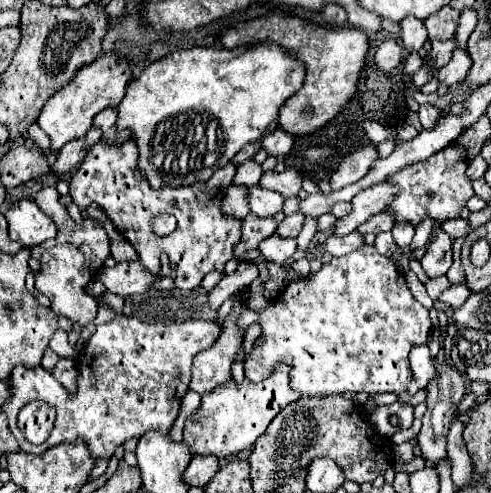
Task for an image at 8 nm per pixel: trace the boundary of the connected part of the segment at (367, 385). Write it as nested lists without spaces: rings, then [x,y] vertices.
[[[363,244],[359,250],[341,256],[341,258],[333,258],[329,264],[323,264],[323,268],[317,274],[311,276],[303,276],[299,280],[293,280],[287,284],[285,292],[271,302],[265,310],[257,312],[259,314],[259,326],[261,326],[261,336],[259,336],[259,344],[253,346],[253,350],[249,352],[249,356],[243,362],[243,370],[245,370],[245,378],[253,384],[269,378],[273,374],[275,364],[287,364],[291,366],[289,370],[289,384],[295,392],[303,394],[303,396],[331,396],[331,394],[345,394],[345,392],[367,392],[367,394],[377,394],[377,392],[393,392],[393,394],[403,394],[409,386],[411,380],[411,368],[409,368],[409,352],[415,344],[427,344],[429,338],[429,330],[431,330],[431,320],[429,320],[429,310],[423,308],[409,292],[407,284],[405,284],[405,276],[397,270],[395,262],[381,256],[375,246],[371,244]]]

